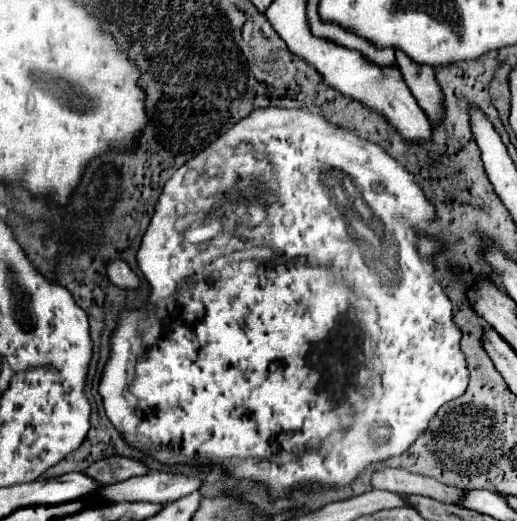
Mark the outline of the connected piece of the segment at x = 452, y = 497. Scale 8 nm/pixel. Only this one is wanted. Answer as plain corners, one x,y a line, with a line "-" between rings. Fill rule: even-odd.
404,469
376,471
372,477
372,487
386,489
386,491
398,491
398,493
406,493
406,495
426,495
440,503
452,503
452,505
460,505
466,495
464,489
444,485
432,477
408,473

